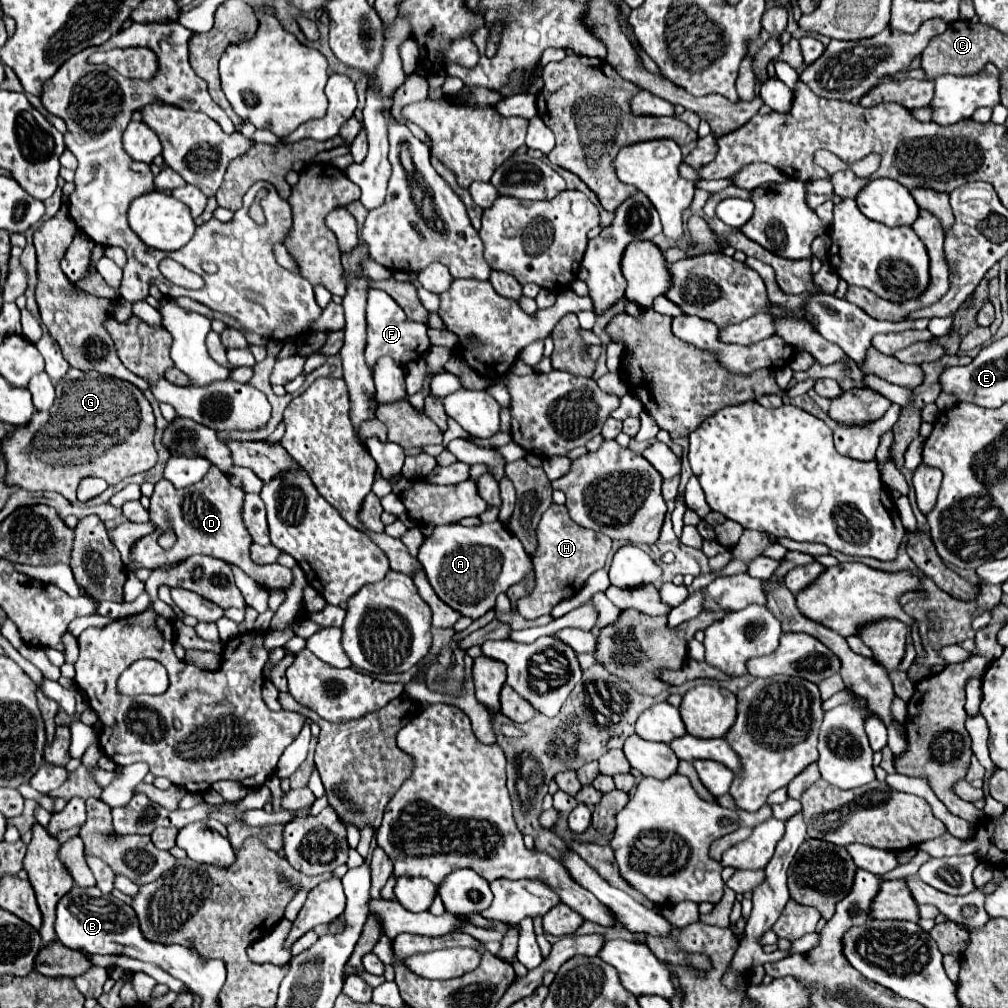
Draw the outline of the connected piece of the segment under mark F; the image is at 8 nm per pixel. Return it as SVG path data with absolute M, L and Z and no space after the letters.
M370 289L368 293L368 307L366 307L366 321L368 321L368 339L366 339L366 365L374 369L376 361L384 355L392 357L400 367L406 363L422 357L430 349L430 339L426 335L426 325L408 321L406 313L398 303L382 289Z

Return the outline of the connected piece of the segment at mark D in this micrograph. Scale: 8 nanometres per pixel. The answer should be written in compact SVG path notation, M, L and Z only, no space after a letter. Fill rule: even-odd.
M212 467L210 473L206 473L206 477L198 485L190 485L188 489L176 489L168 479L160 479L154 487L154 493L150 497L150 509L148 509L150 521L154 523L156 529L136 543L136 553L132 553L132 563L138 567L154 569L158 565L176 563L190 555L202 553L202 555L218 557L228 563L236 563L240 569L244 569L244 573L248 573L258 585L266 589L288 589L292 584L291 569L282 567L280 563L258 565L252 561L250 557L252 537L246 531L242 519L242 507L244 507L244 491L234 487L218 467ZM168 525L174 529L178 541L172 549L162 549L158 545L158 537L168 529Z

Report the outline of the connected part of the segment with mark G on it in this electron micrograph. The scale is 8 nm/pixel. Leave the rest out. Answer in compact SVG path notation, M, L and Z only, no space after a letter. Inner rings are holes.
M70 369L62 381L56 383L56 401L50 411L34 413L28 425L18 427L2 443L2 451L8 461L8 485L18 485L28 491L56 491L68 501L76 503L76 487L84 477L102 477L108 485L120 483L124 477L130 477L140 471L148 471L156 465L158 453L154 447L154 413L152 405L140 389L122 379L102 375L102 373L84 373ZM66 433L74 435L74 443L66 447Z

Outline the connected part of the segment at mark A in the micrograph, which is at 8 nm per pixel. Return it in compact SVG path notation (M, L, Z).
M500 521L480 527L436 527L434 533L422 543L418 561L422 561L424 573L436 595L446 605L472 619L478 619L488 609L492 609L498 593L504 593L508 587L524 581L534 573L534 563L530 561L524 545L514 533L502 527Z

